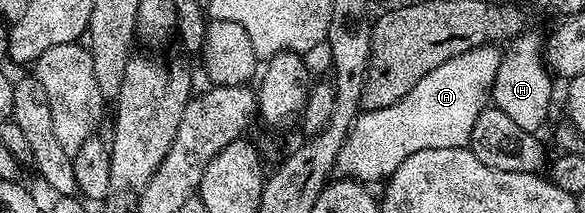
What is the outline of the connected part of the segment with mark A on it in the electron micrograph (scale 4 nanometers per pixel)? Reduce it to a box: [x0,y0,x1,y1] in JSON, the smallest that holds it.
[335,45,504,180]

